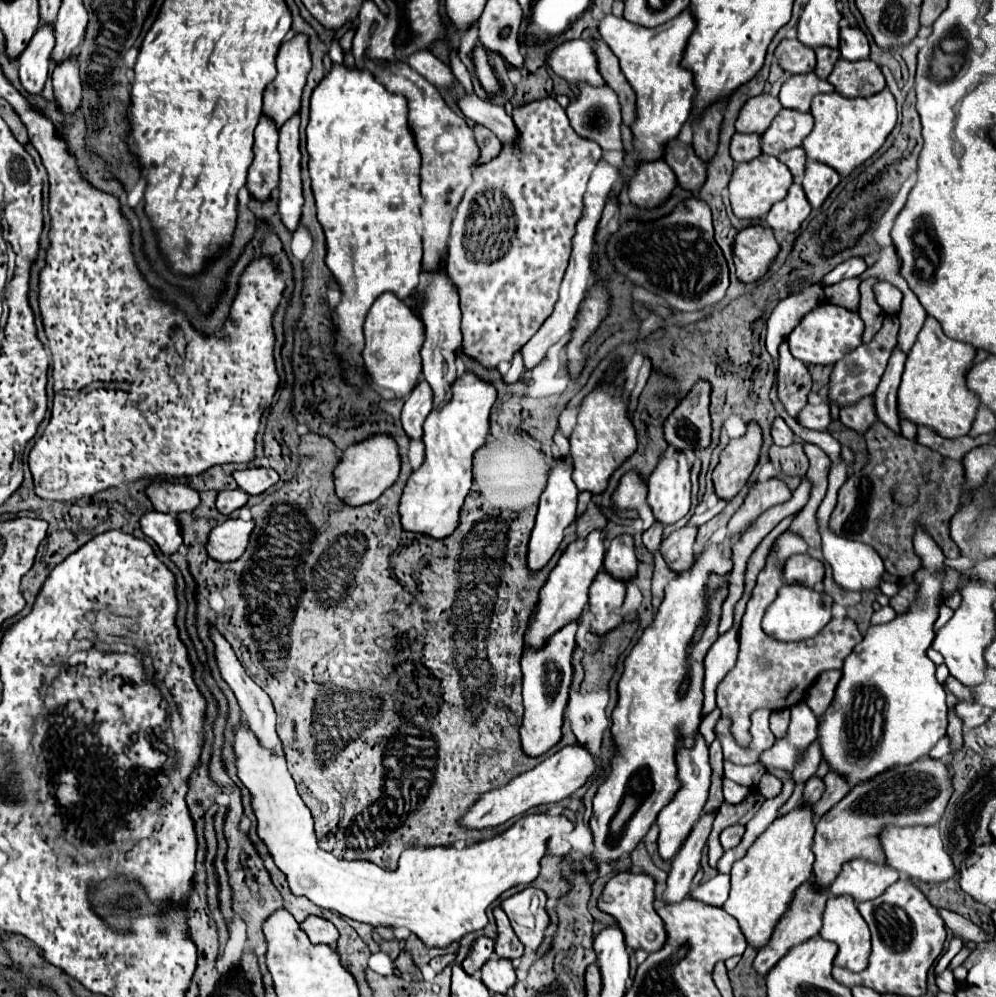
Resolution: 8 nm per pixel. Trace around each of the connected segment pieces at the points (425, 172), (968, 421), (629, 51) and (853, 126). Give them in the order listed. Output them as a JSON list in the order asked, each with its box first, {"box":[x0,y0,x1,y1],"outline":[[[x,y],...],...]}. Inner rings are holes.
[{"box":[373,61,477,271],"outline":[[[391,61],[385,67],[375,65],[373,77],[395,95],[403,95],[409,105],[409,129],[415,137],[415,145],[421,153],[421,215],[423,215],[423,269],[437,271],[447,259],[447,241],[449,241],[449,227],[453,219],[453,211],[457,209],[461,195],[473,181],[473,169],[477,159],[477,143],[473,141],[473,131],[465,123],[461,115],[457,115],[443,95],[415,69],[407,65],[407,61]],[[447,139],[449,143],[443,147],[441,141]]]},{"box":[897,317,979,439],"outline":[[[927,317],[919,337],[907,355],[903,381],[897,393],[897,413],[913,425],[925,425],[945,439],[957,439],[969,433],[979,409],[977,395],[967,389],[965,373],[975,357],[971,345],[949,339],[933,317]]]},{"box":[599,9,695,187],"outline":[[[685,9],[673,21],[659,25],[659,29],[645,29],[639,25],[631,25],[623,17],[605,15],[599,23],[599,35],[609,45],[609,49],[617,55],[621,63],[621,73],[629,81],[635,93],[635,113],[637,119],[631,125],[633,133],[633,149],[625,153],[623,169],[619,169],[619,177],[627,187],[631,177],[635,175],[637,165],[659,161],[665,155],[665,147],[673,141],[683,123],[691,117],[691,101],[693,101],[693,79],[687,69],[681,69],[679,61],[683,57],[687,37],[695,29],[693,15]]]},{"box":[803,89,897,177],"outline":[[[889,89],[879,91],[871,97],[849,99],[841,97],[837,91],[813,97],[811,115],[815,119],[813,131],[803,139],[803,149],[809,159],[821,161],[833,167],[841,177],[847,177],[855,167],[867,161],[887,139],[897,123],[895,97]]]}]

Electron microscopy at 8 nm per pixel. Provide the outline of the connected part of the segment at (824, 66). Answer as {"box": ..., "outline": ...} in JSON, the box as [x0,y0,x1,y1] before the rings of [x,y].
{"box":[815,47,839,79],"outline":[[[817,47],[815,49],[815,55],[817,55],[817,65],[815,65],[815,75],[819,79],[827,79],[833,65],[837,63],[839,59],[839,49],[831,49],[831,47]]]}

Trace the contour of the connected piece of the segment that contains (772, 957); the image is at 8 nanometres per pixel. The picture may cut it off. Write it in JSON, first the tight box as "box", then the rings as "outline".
{"box":[753,881,827,975],"outline":[[[809,881],[807,885],[803,885],[801,889],[797,889],[795,893],[795,899],[793,899],[793,905],[789,907],[789,913],[783,917],[781,925],[777,925],[777,933],[773,933],[773,941],[769,941],[769,945],[765,949],[761,949],[761,953],[757,953],[755,961],[753,961],[753,967],[761,973],[761,975],[767,975],[781,957],[785,957],[795,945],[801,945],[803,941],[819,935],[819,929],[821,929],[821,913],[825,909],[825,901],[827,901],[827,893],[815,893],[811,887],[809,887]]]}

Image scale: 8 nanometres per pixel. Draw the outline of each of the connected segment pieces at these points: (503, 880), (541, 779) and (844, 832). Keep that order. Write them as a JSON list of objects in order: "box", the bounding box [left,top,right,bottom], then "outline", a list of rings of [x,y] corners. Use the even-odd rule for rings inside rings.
[{"box":[209,625,573,947],"outline":[[[213,625],[209,637],[215,645],[215,659],[221,677],[233,689],[245,717],[235,727],[233,735],[237,777],[251,793],[251,805],[257,817],[257,835],[267,845],[275,865],[287,877],[293,895],[305,895],[315,905],[353,921],[371,923],[375,927],[407,927],[425,945],[447,947],[463,935],[483,929],[487,925],[487,907],[503,891],[521,883],[529,885],[539,877],[539,861],[545,857],[547,841],[551,837],[565,837],[569,841],[573,823],[567,817],[539,813],[525,815],[505,833],[471,847],[405,849],[395,871],[385,871],[369,861],[345,861],[333,857],[317,845],[313,817],[293,785],[285,757],[279,757],[283,753],[281,743],[275,737],[275,709],[269,695],[265,695],[263,689],[245,673],[231,645]]]},{"box":[461,745,595,829],"outline":[[[567,745],[563,747],[559,753],[551,755],[549,759],[545,759],[541,765],[537,765],[535,769],[515,777],[513,781],[509,781],[507,785],[487,791],[485,795],[481,795],[481,799],[477,799],[469,811],[461,817],[461,827],[463,829],[489,829],[489,827],[499,827],[505,821],[529,811],[531,807],[537,805],[549,805],[549,803],[559,803],[567,797],[571,797],[579,787],[583,787],[583,783],[587,781],[587,777],[595,771],[595,763],[593,763],[593,755],[581,747],[581,745]]]},{"box":[813,757,951,891],"outline":[[[925,757],[915,761],[905,769],[891,769],[875,781],[867,781],[867,785],[857,785],[851,789],[845,799],[841,799],[825,817],[819,819],[815,825],[815,839],[813,839],[813,889],[821,891],[829,887],[837,873],[841,871],[843,863],[851,861],[853,857],[863,857],[867,861],[885,863],[881,857],[881,847],[877,843],[877,833],[883,825],[935,825],[945,811],[945,805],[951,797],[951,769],[945,769],[945,763]]]}]

